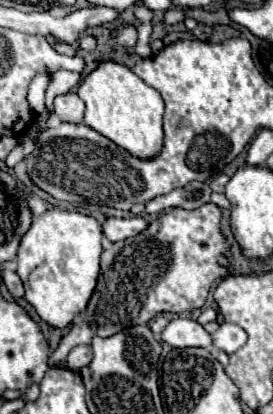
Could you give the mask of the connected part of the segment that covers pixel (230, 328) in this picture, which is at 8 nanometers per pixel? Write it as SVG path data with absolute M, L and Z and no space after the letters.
M222 323L216 333L212 333L212 349L224 351L224 353L234 353L246 343L246 333L242 327L234 323Z

